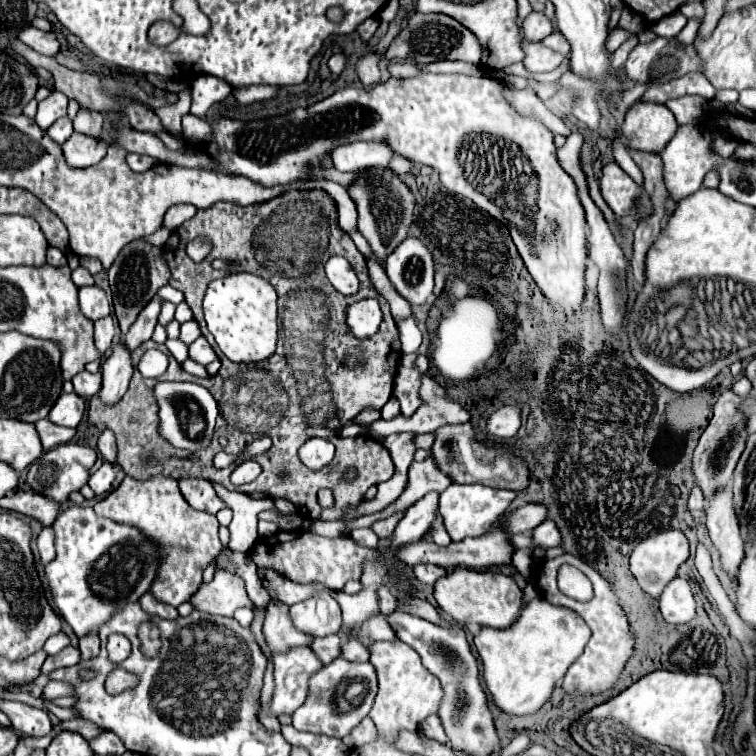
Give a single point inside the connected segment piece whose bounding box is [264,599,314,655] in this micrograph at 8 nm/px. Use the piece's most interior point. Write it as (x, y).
(280, 634)

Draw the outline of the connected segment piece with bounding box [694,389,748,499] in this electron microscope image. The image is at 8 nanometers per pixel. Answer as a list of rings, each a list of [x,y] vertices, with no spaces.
[[[730,389],[720,395],[720,399],[714,405],[714,417],[712,417],[710,425],[706,427],[706,431],[702,433],[698,447],[694,451],[694,477],[696,477],[696,483],[702,487],[706,499],[710,499],[718,487],[730,483],[734,467],[744,451],[744,443],[746,443],[748,435],[746,435],[744,415],[738,411],[742,401],[744,399],[734,395]]]

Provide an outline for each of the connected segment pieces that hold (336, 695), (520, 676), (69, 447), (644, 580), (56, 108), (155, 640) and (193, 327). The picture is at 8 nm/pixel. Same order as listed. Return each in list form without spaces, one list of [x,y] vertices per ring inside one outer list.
[[[334,659],[310,677],[310,697],[292,715],[292,727],[296,731],[324,733],[342,739],[348,735],[372,709],[378,691],[376,671],[372,663],[350,663],[346,659]]]
[[[542,597],[522,607],[516,623],[508,629],[484,627],[474,637],[474,643],[494,705],[508,715],[536,713],[550,699],[556,681],[564,677],[570,663],[584,651],[588,639],[590,629],[574,611],[550,605]]]
[[[64,443],[62,447],[54,447],[54,449],[46,451],[42,457],[38,457],[28,471],[26,481],[32,491],[48,495],[58,503],[66,503],[68,495],[72,491],[80,491],[80,487],[88,483],[88,471],[96,463],[96,459],[98,459],[96,449],[78,445],[78,443]]]
[[[670,529],[670,531],[662,531],[654,537],[644,539],[642,543],[638,543],[630,555],[630,571],[634,573],[636,581],[640,583],[640,587],[654,599],[660,597],[660,593],[664,591],[666,583],[670,579],[676,577],[678,567],[688,559],[688,539],[684,537],[682,531]]]
[[[56,89],[50,91],[50,95],[38,103],[38,113],[36,113],[36,123],[40,129],[48,129],[56,119],[66,115],[66,105],[68,97]]]
[[[146,621],[140,625],[138,629],[138,637],[142,643],[142,653],[146,653],[150,659],[158,655],[158,647],[162,647],[160,643],[160,631],[156,627],[154,621]]]
[[[194,319],[182,323],[182,327],[180,327],[180,339],[186,341],[186,345],[194,343],[200,335],[202,335],[202,333],[200,333],[200,327],[198,327],[198,323],[196,323]]]

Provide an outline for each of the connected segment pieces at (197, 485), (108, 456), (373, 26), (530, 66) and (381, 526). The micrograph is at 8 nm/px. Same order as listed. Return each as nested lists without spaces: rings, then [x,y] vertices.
[[[180,479],[180,491],[188,501],[188,505],[196,511],[218,513],[224,507],[212,483],[206,479]]]
[[[104,429],[98,437],[98,451],[102,453],[102,457],[110,463],[116,465],[116,439],[114,433],[110,429]]]
[[[370,17],[358,26],[357,32],[361,39],[369,40],[372,38],[380,24],[380,20],[376,18]]]
[[[522,39],[522,51],[524,51],[524,67],[530,71],[530,73],[546,73],[546,71],[552,71],[556,69],[564,55],[562,53],[556,53],[540,43],[530,43],[530,41],[524,41]]]
[[[392,515],[392,517],[388,517],[388,519],[384,519],[384,521],[378,521],[378,523],[374,523],[372,525],[372,529],[374,529],[374,533],[378,535],[378,537],[390,537],[390,533],[394,531],[394,527],[396,527],[396,523],[400,521],[400,515]]]

